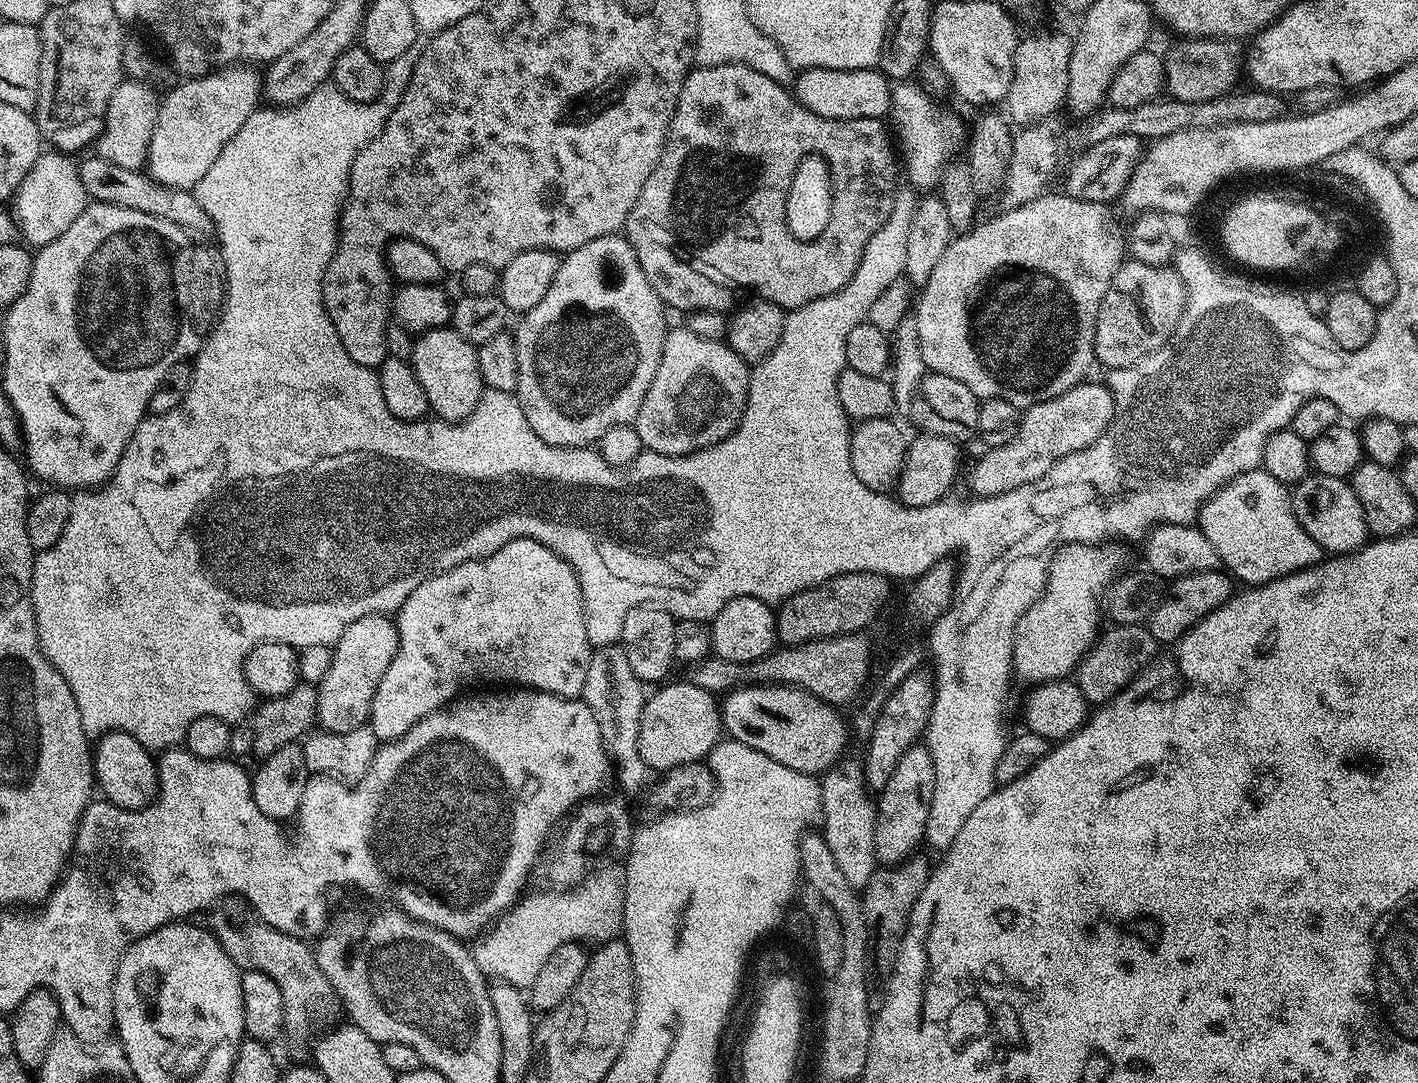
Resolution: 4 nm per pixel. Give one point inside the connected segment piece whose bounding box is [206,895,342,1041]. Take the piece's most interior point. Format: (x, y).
(311, 1005)

